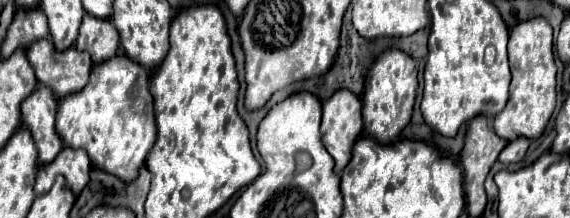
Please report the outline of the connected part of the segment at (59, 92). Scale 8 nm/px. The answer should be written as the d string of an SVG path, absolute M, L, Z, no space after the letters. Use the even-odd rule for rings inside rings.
M50 38L32 42L26 48L26 58L34 68L38 82L50 86L58 98L84 88L92 68L88 52L80 52L74 46L60 52Z

